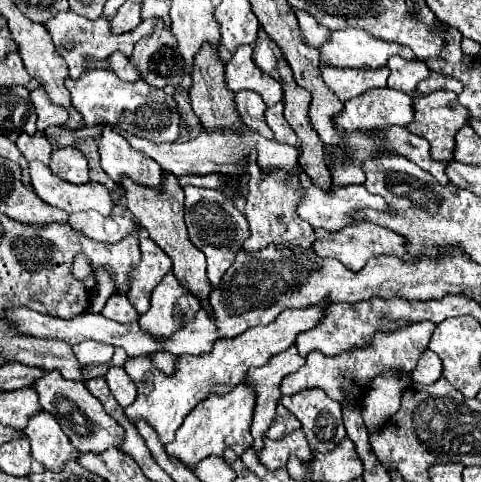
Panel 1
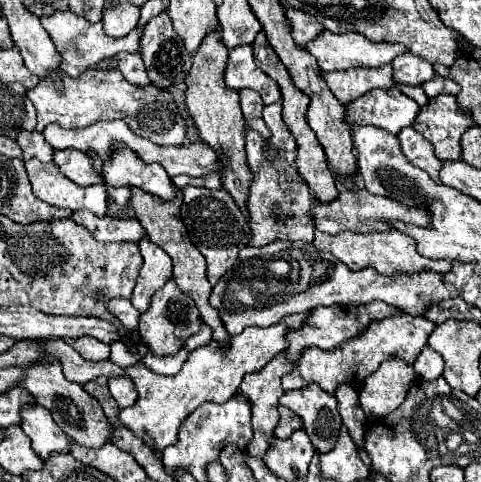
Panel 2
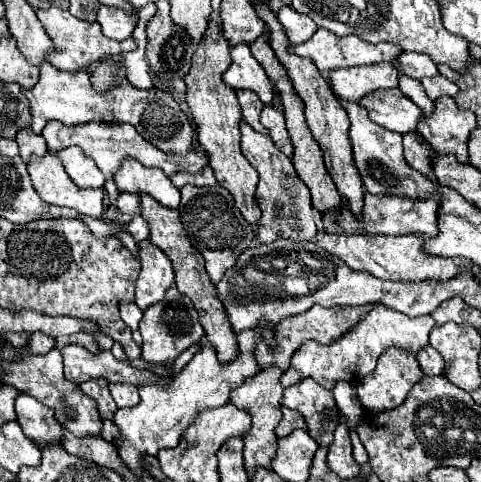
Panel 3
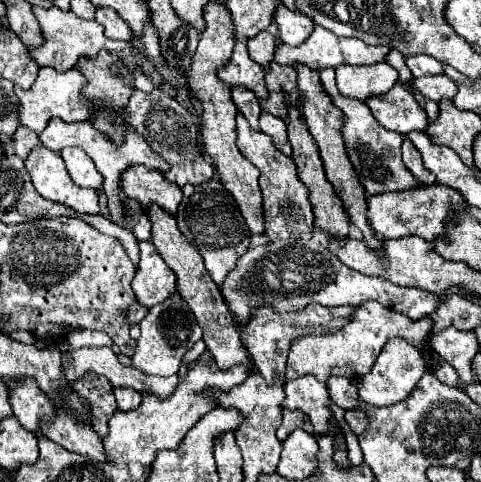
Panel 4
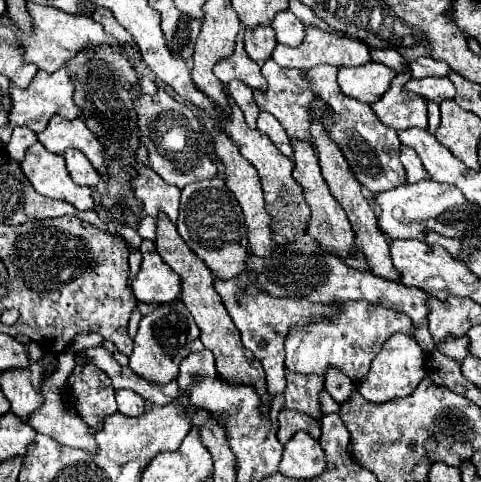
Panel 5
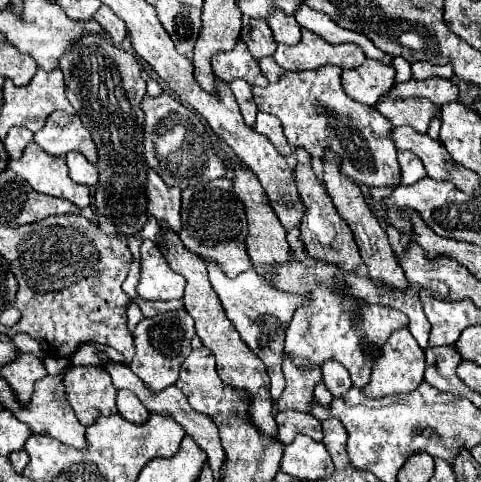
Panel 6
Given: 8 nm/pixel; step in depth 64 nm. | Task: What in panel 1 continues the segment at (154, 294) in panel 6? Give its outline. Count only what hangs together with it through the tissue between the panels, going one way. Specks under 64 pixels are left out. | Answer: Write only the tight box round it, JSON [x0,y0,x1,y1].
[126,236,172,314]

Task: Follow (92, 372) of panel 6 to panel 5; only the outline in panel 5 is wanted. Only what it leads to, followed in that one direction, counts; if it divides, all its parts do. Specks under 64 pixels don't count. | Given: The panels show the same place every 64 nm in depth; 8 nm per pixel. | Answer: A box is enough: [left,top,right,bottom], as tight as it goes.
[66,364,116,430]

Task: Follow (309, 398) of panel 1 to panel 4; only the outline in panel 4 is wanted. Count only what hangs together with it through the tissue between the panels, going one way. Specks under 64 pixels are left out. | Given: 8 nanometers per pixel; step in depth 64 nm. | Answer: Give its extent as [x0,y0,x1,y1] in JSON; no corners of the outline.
[282,376,334,436]

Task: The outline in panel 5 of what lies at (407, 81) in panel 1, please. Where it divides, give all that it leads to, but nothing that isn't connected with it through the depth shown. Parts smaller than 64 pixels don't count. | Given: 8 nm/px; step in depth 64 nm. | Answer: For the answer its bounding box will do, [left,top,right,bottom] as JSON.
[408,56,448,78]

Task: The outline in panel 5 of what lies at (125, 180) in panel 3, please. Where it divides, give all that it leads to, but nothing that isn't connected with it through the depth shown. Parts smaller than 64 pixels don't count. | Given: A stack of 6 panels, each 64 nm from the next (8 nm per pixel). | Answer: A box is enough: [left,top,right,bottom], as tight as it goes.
[130,166,180,222]

